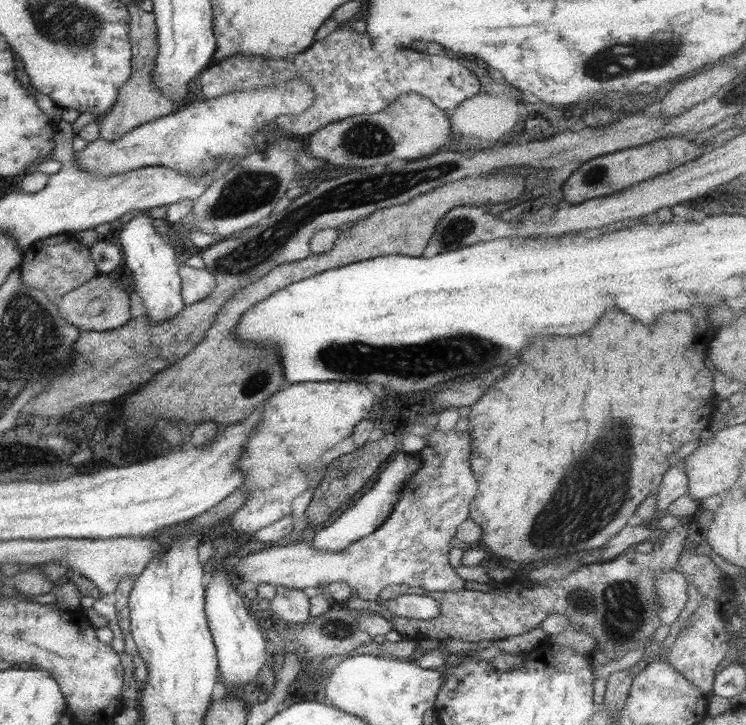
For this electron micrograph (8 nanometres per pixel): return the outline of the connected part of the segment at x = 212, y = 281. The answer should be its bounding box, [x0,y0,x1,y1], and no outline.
[179,263,217,305]

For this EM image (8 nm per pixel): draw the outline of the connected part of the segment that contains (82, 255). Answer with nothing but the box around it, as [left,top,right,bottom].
[20,233,100,306]

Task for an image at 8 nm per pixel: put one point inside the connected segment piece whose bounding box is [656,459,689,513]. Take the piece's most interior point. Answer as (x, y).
(674, 484)

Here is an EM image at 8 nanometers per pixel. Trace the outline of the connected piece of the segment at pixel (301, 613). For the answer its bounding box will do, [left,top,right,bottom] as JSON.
[270,587,310,626]

